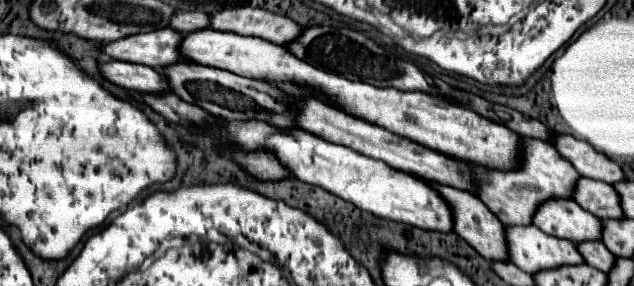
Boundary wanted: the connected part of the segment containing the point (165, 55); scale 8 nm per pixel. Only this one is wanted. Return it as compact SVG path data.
M164 27L162 31L148 31L140 35L128 35L112 43L102 43L100 53L108 55L110 59L140 63L158 69L176 61L184 61L178 55L180 37L182 35L178 31Z

